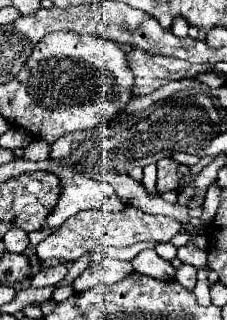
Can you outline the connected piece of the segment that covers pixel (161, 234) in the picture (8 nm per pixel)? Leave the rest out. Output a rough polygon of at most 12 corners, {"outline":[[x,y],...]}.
{"outline":[[80,211],[36,245],[40,261],[72,263],[96,245],[168,243],[176,219]]}

